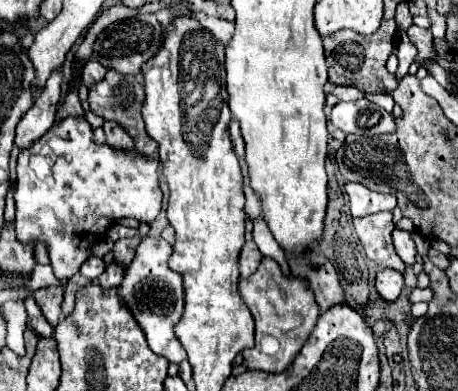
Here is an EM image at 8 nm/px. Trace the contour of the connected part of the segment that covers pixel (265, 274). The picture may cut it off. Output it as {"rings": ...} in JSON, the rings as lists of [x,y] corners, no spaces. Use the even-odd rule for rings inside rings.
{"rings":[[[262,258],[260,266],[256,268],[256,272],[252,276],[240,278],[238,292],[244,300],[244,304],[250,308],[254,322],[256,322],[256,346],[242,350],[244,366],[248,370],[264,370],[264,372],[272,372],[272,374],[280,374],[280,372],[288,370],[292,360],[302,350],[308,334],[312,332],[312,328],[320,316],[320,308],[316,306],[316,298],[312,298],[312,290],[308,290],[308,282],[304,282],[302,278],[296,278],[296,276],[286,276],[276,260]],[[264,336],[274,336],[278,340],[280,348],[276,354],[270,356],[266,352],[262,352],[260,340]]]}

